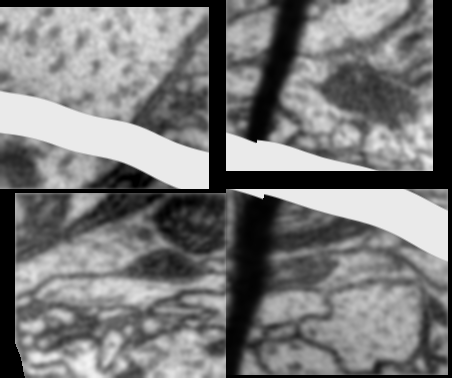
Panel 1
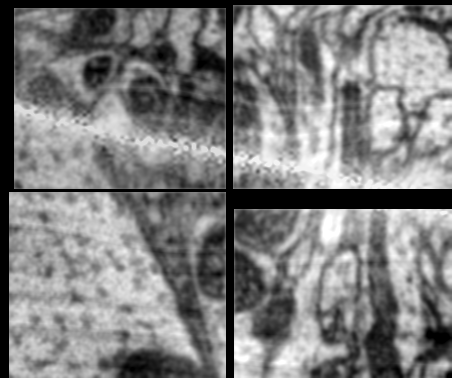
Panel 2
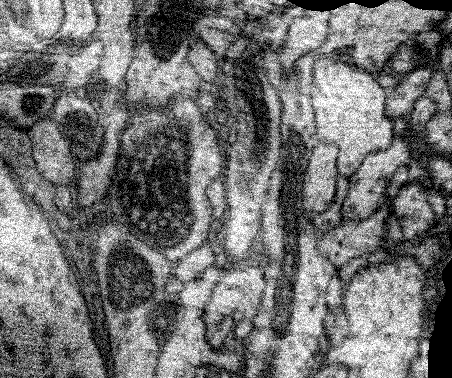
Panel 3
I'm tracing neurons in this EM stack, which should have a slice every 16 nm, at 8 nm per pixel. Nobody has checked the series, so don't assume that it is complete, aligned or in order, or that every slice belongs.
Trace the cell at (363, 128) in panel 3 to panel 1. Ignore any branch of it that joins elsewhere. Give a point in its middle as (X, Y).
(380, 324)

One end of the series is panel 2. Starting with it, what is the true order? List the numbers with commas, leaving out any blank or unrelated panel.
2, 3, 1

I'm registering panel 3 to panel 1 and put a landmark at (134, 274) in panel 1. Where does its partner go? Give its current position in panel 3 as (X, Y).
(163, 342)

